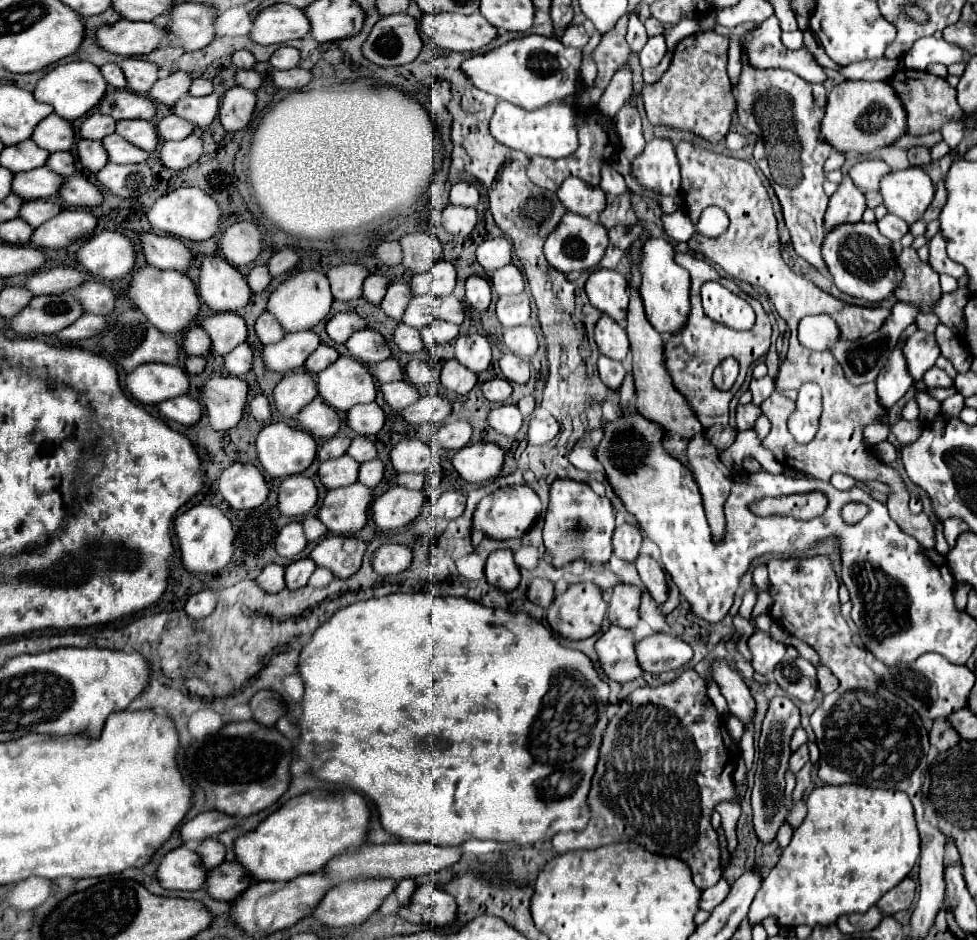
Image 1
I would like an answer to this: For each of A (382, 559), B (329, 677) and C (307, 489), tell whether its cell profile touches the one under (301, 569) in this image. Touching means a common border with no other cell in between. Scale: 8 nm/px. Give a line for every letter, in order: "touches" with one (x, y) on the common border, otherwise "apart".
A: apart
B: apart
C: apart

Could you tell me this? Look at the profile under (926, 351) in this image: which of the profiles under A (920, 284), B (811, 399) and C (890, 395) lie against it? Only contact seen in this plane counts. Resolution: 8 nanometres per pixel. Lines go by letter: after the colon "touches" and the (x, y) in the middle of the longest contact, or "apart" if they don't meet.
A: touches (926, 331)
B: apart
C: touches (905, 363)

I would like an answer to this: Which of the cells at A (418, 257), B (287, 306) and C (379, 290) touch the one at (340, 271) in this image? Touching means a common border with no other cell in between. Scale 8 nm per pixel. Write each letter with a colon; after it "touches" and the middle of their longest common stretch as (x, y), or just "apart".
A: apart
B: touches (329, 286)
C: touches (362, 285)

